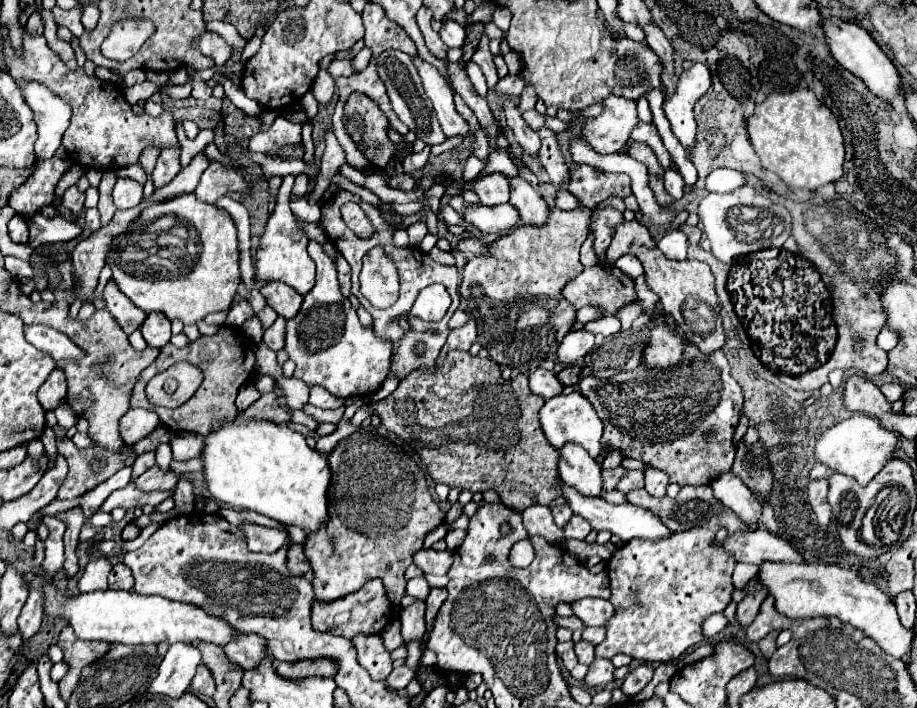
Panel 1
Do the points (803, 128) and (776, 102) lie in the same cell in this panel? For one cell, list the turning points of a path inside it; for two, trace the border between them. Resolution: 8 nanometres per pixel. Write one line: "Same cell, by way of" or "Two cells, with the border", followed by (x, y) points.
Same cell, by way of (775, 110)

